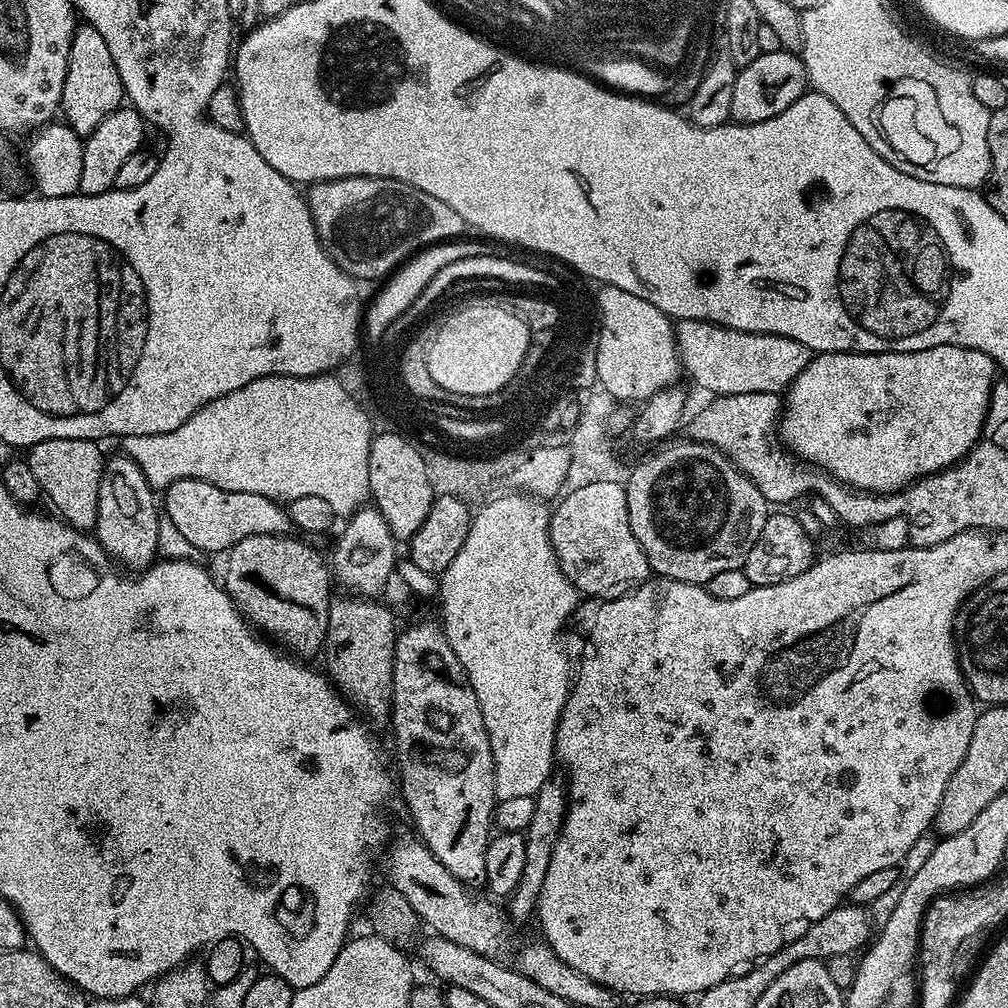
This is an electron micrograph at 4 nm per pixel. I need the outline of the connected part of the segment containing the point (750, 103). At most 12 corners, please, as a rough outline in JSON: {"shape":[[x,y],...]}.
{"shape":[[795,52],[737,71],[731,119],[780,116],[809,87]]}

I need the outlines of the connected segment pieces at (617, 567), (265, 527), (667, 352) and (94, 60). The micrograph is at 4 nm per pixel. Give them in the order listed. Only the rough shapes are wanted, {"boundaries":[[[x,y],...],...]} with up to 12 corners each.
{"boundaries":[[[623,484],[561,495],[548,534],[596,598],[649,579]],[[205,480],[174,482],[162,512],[197,553],[283,536],[285,505]],[[607,286],[600,376],[645,402],[681,375],[673,321]],[[81,23],[70,46],[62,112],[87,138],[121,107],[102,34]]]}

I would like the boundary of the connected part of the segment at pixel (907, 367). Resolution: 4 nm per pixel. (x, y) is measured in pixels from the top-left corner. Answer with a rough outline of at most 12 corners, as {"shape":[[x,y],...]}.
{"shape":[[822,352],[778,440],[858,492],[960,463],[996,363]]}

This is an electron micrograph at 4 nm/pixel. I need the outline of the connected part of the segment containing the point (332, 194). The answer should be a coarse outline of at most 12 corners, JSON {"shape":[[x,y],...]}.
{"shape":[[330,180],[306,199],[357,281],[463,237],[458,210],[397,180]]}

